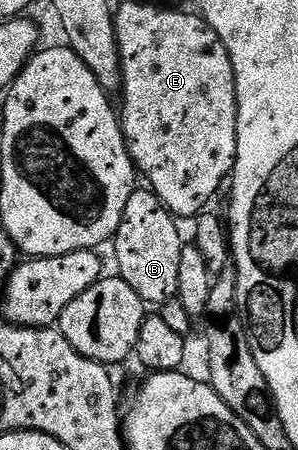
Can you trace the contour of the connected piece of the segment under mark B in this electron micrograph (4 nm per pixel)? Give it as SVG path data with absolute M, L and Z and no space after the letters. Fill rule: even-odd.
M148 188L134 189L131 200L127 200L127 208L123 208L123 220L111 242L117 253L116 273L127 285L135 288L137 295L147 304L168 302L177 293L179 256L183 245L177 226L178 219Z

